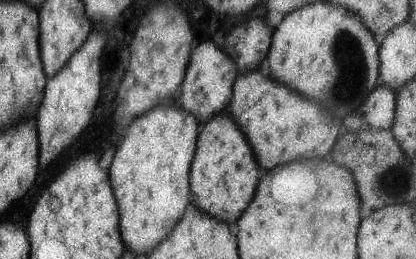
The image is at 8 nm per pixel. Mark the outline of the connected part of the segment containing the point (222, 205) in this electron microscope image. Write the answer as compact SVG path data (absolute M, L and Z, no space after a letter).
M220 113L200 127L190 167L190 204L235 230L256 195L261 176L252 147L230 113Z

